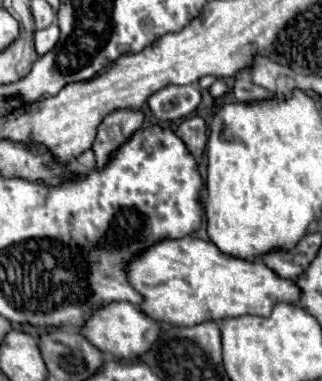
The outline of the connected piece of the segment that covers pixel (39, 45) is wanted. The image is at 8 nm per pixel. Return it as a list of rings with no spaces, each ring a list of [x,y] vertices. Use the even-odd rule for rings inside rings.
[[[52,24],[50,28],[44,28],[44,30],[36,30],[34,48],[36,48],[38,56],[50,52],[54,48],[54,44],[58,42],[58,36],[60,36],[60,30],[58,30],[56,24]]]

